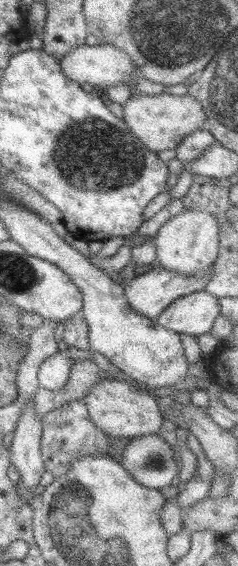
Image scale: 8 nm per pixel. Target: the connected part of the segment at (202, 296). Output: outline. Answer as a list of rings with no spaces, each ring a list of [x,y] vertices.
[[[202,289],[175,299],[155,320],[170,332],[196,339],[209,331],[218,314],[217,299]]]

